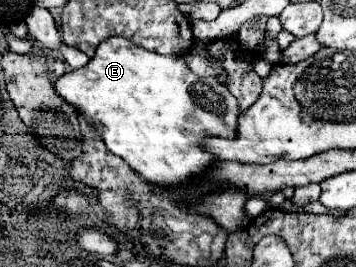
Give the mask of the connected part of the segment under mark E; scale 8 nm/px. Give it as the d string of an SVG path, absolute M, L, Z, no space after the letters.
M107 38L97 46L95 56L77 70L71 70L55 80L55 92L103 136L109 152L123 158L145 182L163 188L187 184L203 174L215 158L199 150L205 136L231 136L237 126L237 100L215 78L199 78L185 66L183 56L161 56L127 42L125 38Z

